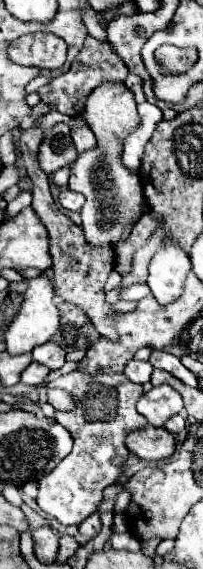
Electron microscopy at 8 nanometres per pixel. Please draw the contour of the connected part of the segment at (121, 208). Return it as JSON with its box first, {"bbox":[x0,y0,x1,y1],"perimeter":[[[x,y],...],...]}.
{"bbox":[69,83,145,247],"perimeter":[[[105,83],[89,95],[83,117],[97,139],[97,147],[77,157],[71,167],[69,189],[85,195],[85,205],[81,209],[81,229],[85,233],[85,239],[93,247],[115,245],[121,241],[123,231],[139,217],[139,211],[145,205],[139,177],[131,175],[129,169],[117,161],[117,147],[123,145],[125,137],[135,131],[140,123],[133,93],[123,87],[123,83]]]}

